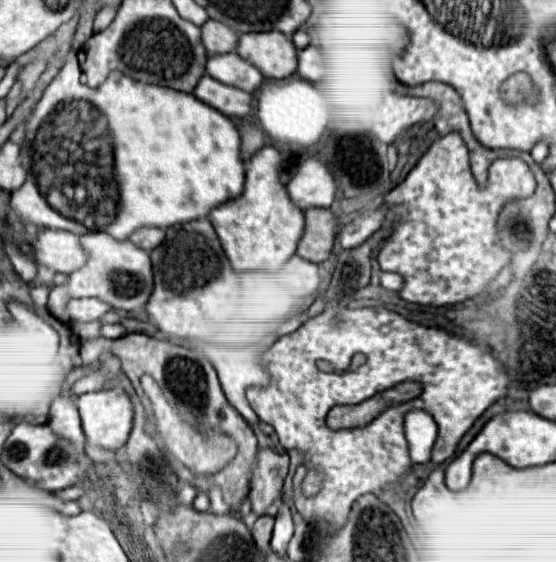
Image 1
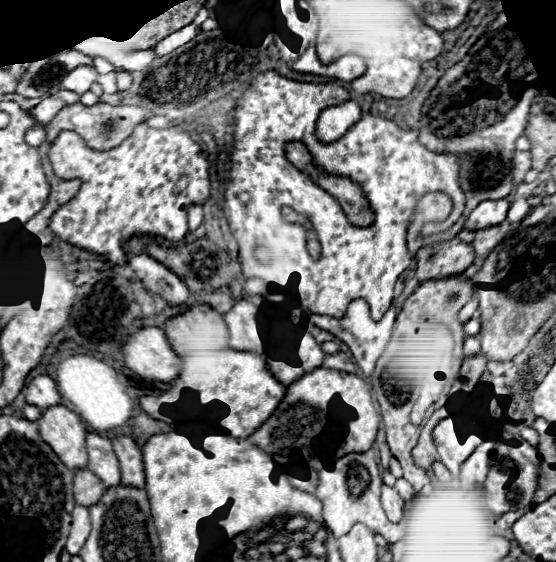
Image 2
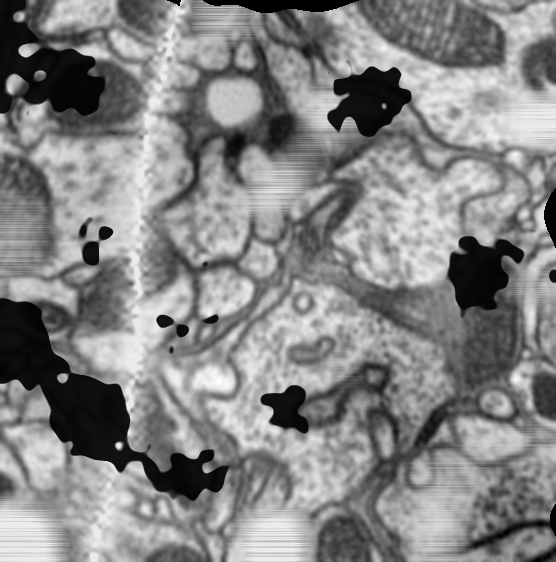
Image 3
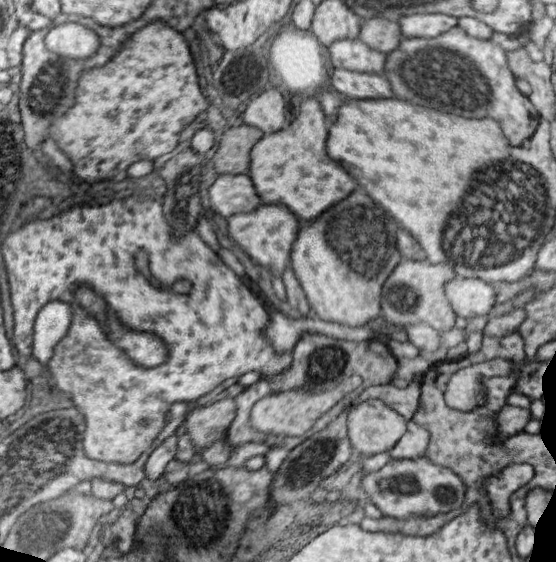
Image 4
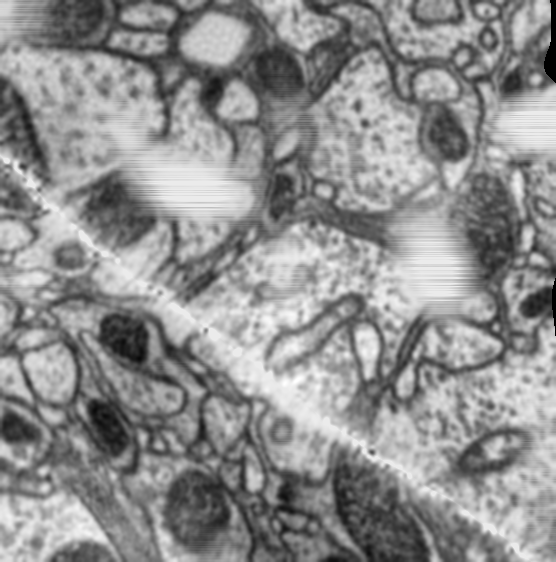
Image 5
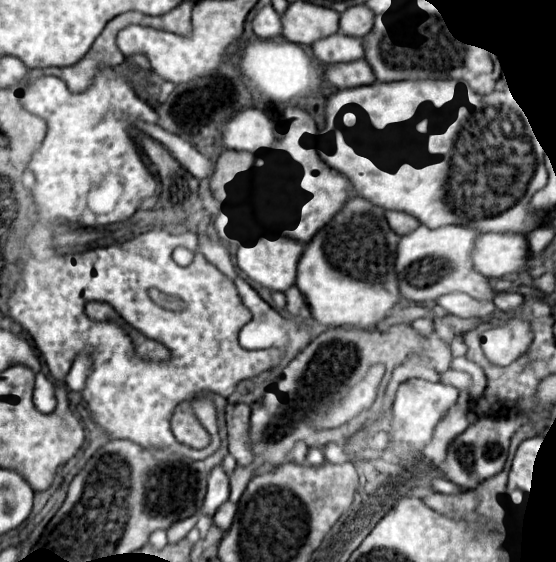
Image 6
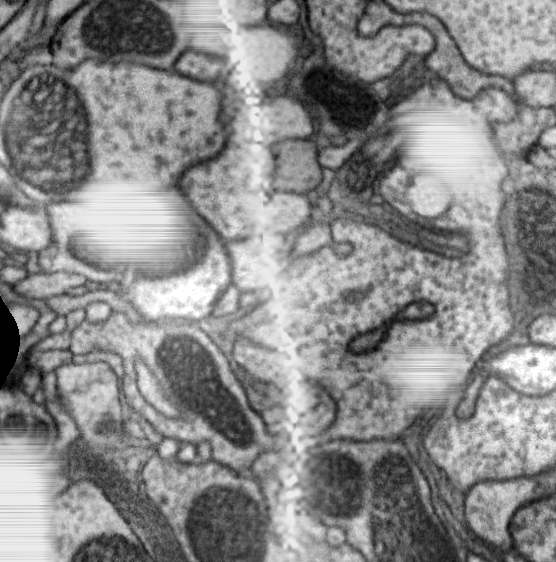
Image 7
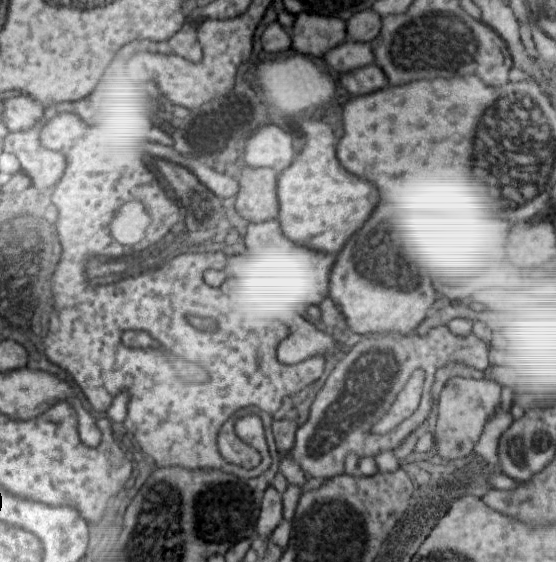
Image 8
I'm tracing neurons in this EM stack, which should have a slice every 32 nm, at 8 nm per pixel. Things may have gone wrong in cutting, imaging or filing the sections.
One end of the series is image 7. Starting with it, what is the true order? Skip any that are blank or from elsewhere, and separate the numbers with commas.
7, 8, 6, 3, 2, 1, 5, 4

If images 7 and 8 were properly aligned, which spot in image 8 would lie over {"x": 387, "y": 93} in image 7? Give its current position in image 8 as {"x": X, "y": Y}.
{"x": 172, "y": 120}

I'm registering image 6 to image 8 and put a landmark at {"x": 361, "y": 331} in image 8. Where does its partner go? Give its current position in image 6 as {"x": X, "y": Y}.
{"x": 324, "y": 323}

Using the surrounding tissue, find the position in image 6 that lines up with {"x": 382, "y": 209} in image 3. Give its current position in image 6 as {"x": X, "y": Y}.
{"x": 109, "y": 146}

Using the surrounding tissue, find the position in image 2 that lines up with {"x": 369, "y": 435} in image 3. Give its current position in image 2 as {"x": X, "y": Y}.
{"x": 345, "y": 134}

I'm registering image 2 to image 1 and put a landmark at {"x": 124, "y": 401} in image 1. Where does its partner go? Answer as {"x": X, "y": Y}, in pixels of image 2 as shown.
{"x": 435, "y": 430}

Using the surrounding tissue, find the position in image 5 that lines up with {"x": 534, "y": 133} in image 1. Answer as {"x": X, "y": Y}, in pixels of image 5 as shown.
{"x": 454, "y": 43}

